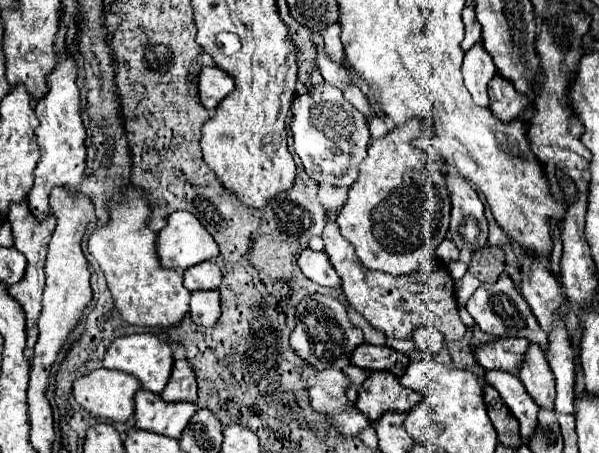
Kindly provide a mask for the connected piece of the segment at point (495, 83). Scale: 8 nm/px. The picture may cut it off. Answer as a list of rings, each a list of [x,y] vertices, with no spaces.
[[[496,74],[490,80],[488,94],[490,94],[490,110],[496,114],[498,120],[514,120],[532,104],[528,96],[516,92],[516,88],[512,88],[512,82],[504,80],[500,74]]]

